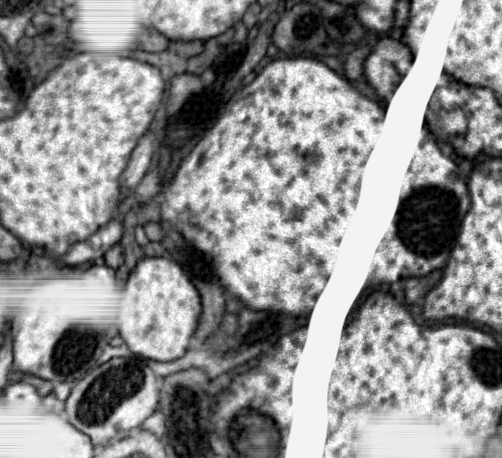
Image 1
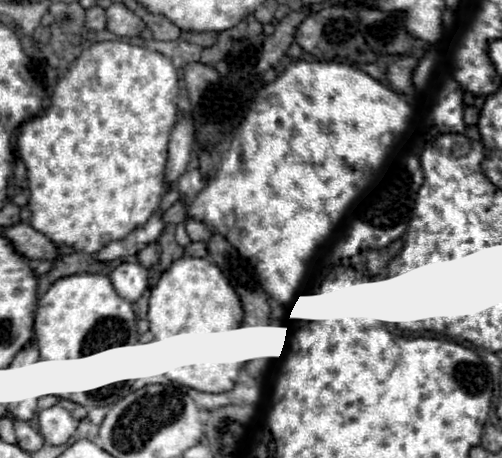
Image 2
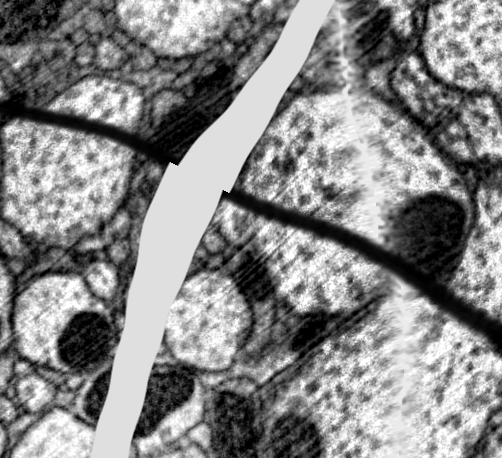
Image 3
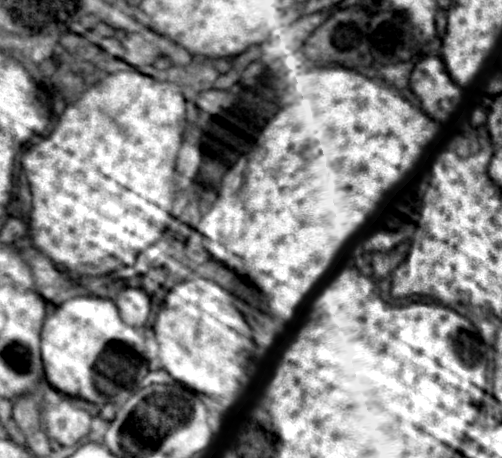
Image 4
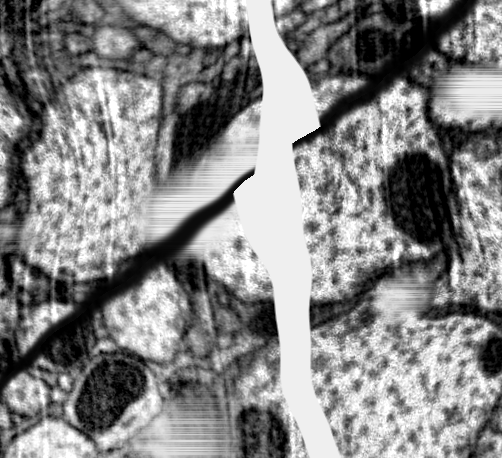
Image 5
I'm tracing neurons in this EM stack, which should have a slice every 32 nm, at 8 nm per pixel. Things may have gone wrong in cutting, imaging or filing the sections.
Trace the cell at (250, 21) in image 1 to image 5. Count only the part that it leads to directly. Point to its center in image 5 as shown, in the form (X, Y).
(290, 22)

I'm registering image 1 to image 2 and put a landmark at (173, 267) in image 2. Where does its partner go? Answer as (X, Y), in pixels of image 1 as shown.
(138, 268)

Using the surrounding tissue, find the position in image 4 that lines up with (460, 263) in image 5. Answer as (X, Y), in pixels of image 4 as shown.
(420, 253)

